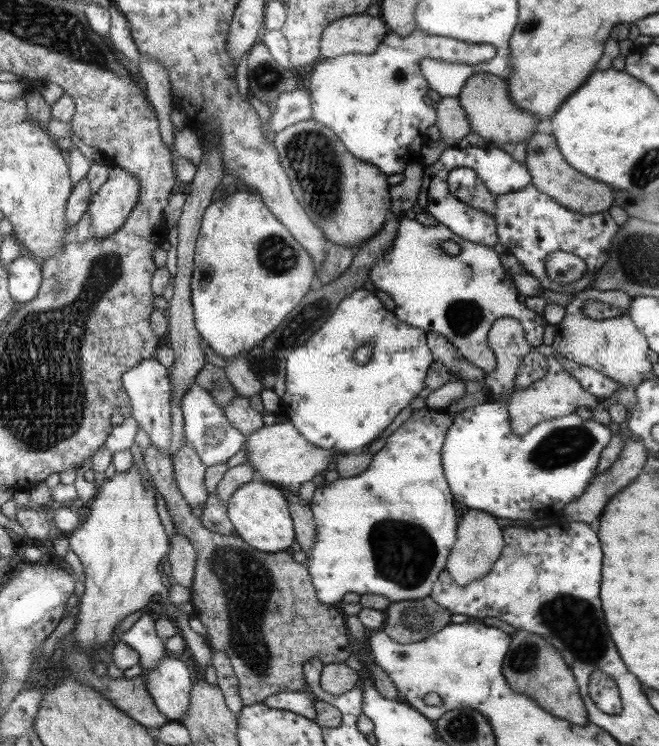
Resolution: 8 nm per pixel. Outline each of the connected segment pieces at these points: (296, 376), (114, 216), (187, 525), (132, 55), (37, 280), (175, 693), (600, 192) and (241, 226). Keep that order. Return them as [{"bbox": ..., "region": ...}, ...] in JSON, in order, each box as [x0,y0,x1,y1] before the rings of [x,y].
[{"bbox":[280,288,435,454],"region":[[[364,288],[355,289],[302,347],[295,348],[285,356],[286,390],[280,398],[281,413],[298,427],[308,442],[339,454],[358,452],[358,448],[378,440],[378,436],[392,424],[400,410],[406,408],[420,390],[424,390],[424,378],[427,378],[435,359],[427,344],[427,331],[408,326],[407,322],[396,318],[396,311],[392,307],[396,306],[391,306],[380,294],[368,292]]]},{"bbox":[89,163,140,238],"region":[[[111,163],[109,166],[109,179],[89,209],[96,238],[109,238],[122,230],[140,197],[140,181],[120,165]]]},{"bbox":[143,444,352,705],"region":[[[150,444],[144,451],[143,459],[150,478],[166,500],[176,531],[182,531],[198,550],[188,609],[206,627],[205,639],[210,651],[224,651],[230,659],[239,680],[239,693],[244,705],[263,703],[268,698],[285,696],[290,691],[304,692],[306,679],[303,666],[308,661],[316,657],[329,665],[345,661],[352,654],[344,616],[334,605],[320,603],[310,571],[306,565],[296,562],[291,552],[280,551],[272,554],[259,551],[237,535],[223,535],[218,531],[206,530],[193,516],[190,504],[186,502],[175,482],[175,470],[170,456],[168,451],[160,451],[156,445]]]},{"bbox":[109,2,140,69],"region":[[[112,2],[109,8],[113,16],[113,27],[111,30],[109,41],[115,50],[128,57],[134,66],[140,69],[140,53],[138,47],[134,43],[128,24],[128,17],[120,10],[116,3]]]},{"bbox":[8,253,45,305],"region":[[[26,253],[8,270],[11,272],[10,286],[14,299],[20,305],[36,301],[45,282],[45,269],[42,262],[32,254]]]},{"bbox":[146,657,194,721],"region":[[[164,657],[146,673],[146,686],[156,707],[169,721],[183,718],[190,708],[194,675],[178,657]]]},{"bbox":[524,132,614,216],"region":[[[536,132],[526,140],[526,144],[527,158],[524,164],[531,171],[531,184],[543,191],[544,194],[551,195],[556,202],[567,207],[568,210],[588,216],[606,212],[614,204],[614,194],[606,184],[596,182],[566,164],[566,160],[562,158],[562,154],[558,150],[558,139],[555,135]]]},{"bbox":[191,187,314,360],"region":[[[240,187],[226,199],[212,201],[204,213],[191,279],[196,329],[226,360],[247,354],[271,336],[311,292],[314,275],[310,254],[258,193]]]}]

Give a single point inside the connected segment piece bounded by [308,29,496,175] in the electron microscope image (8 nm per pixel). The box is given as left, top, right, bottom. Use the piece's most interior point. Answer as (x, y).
(375, 103)

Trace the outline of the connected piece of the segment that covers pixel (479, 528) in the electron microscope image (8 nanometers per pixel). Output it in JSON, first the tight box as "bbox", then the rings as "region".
{"bbox":[446,510,506,586],"region":[[[466,510],[464,516],[460,518],[458,530],[459,538],[448,557],[446,569],[452,574],[452,580],[458,586],[466,586],[472,580],[479,580],[492,570],[495,562],[499,560],[500,554],[503,554],[506,538],[504,536],[500,538],[502,528],[496,524],[496,518],[492,514],[478,510]]]}

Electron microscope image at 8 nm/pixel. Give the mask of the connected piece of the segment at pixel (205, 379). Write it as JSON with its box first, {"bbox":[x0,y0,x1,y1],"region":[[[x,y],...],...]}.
{"bbox":[194,363,238,409],"region":[[[207,363],[203,367],[194,384],[204,388],[222,409],[224,409],[224,406],[228,406],[233,398],[238,397],[236,389],[225,376],[225,370],[213,366],[212,363]]]}

